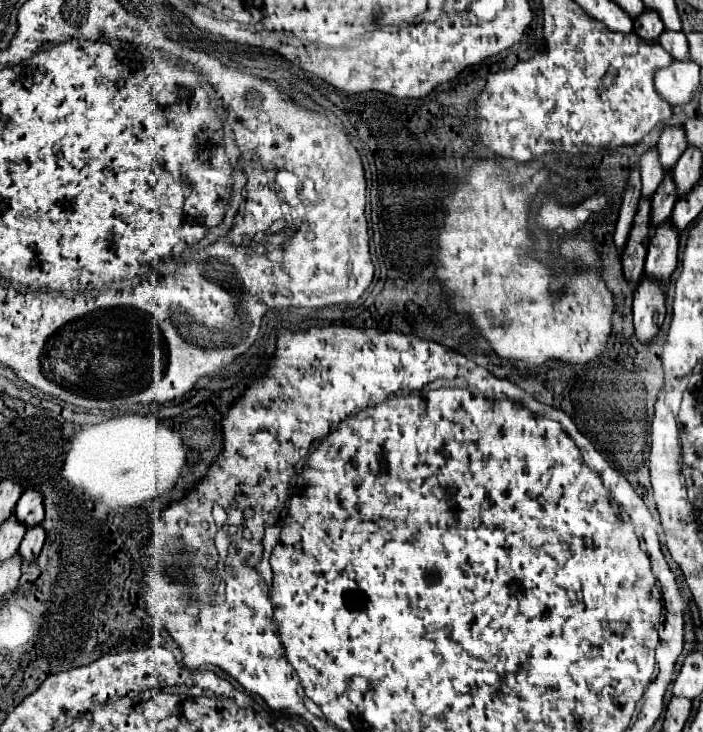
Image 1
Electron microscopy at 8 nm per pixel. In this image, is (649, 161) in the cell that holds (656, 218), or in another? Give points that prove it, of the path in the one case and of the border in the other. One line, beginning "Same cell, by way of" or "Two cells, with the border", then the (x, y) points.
Two cells, with the border (650, 199), (650, 197), (653, 197), (653, 194), (657, 191), (657, 188), (660, 187), (661, 180), (664, 180), (666, 171)

